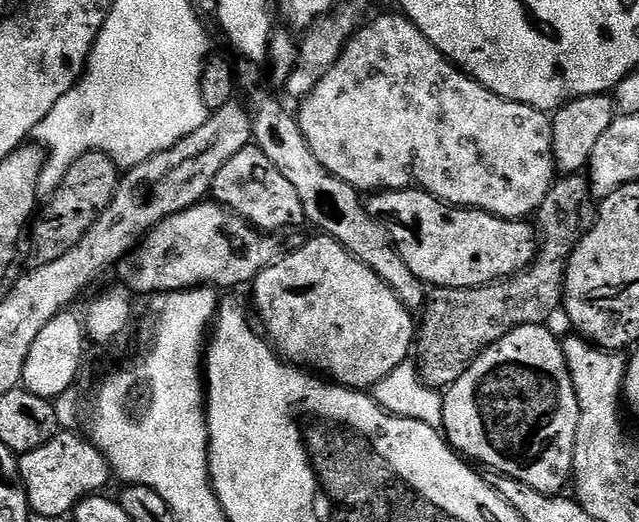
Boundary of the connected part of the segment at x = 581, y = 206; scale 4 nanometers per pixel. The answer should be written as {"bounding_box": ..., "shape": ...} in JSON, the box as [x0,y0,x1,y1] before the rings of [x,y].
{"bounding_box":[414,174,596,389],"shape":[[[583,174],[566,175],[557,178],[540,207],[534,212],[534,223],[542,232],[536,260],[518,275],[498,279],[495,283],[484,283],[480,287],[432,287],[426,295],[426,306],[418,319],[418,330],[414,340],[414,362],[422,381],[427,387],[447,389],[490,345],[502,341],[506,333],[522,325],[544,325],[555,311],[559,312],[564,297],[564,274],[568,258],[580,244],[580,239],[596,223],[596,207],[592,188]]]}

